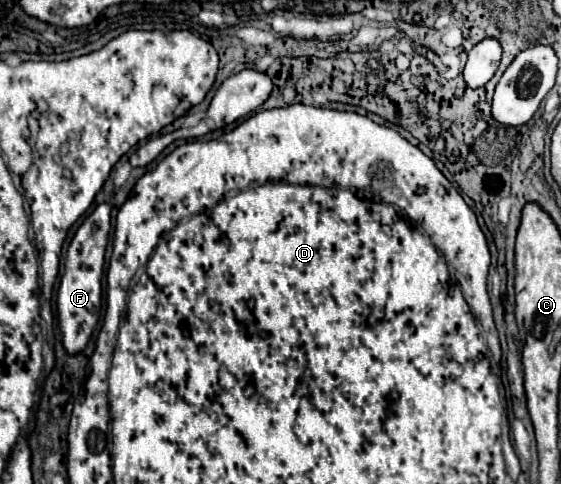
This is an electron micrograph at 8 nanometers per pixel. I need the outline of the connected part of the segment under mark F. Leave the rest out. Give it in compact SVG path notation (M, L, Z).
M101 203L81 223L65 255L65 273L61 277L61 287L57 293L57 315L59 315L59 329L63 335L63 347L69 355L77 355L87 347L99 319L101 277L105 267L105 249L109 241L109 231L111 231L111 207L107 203Z

